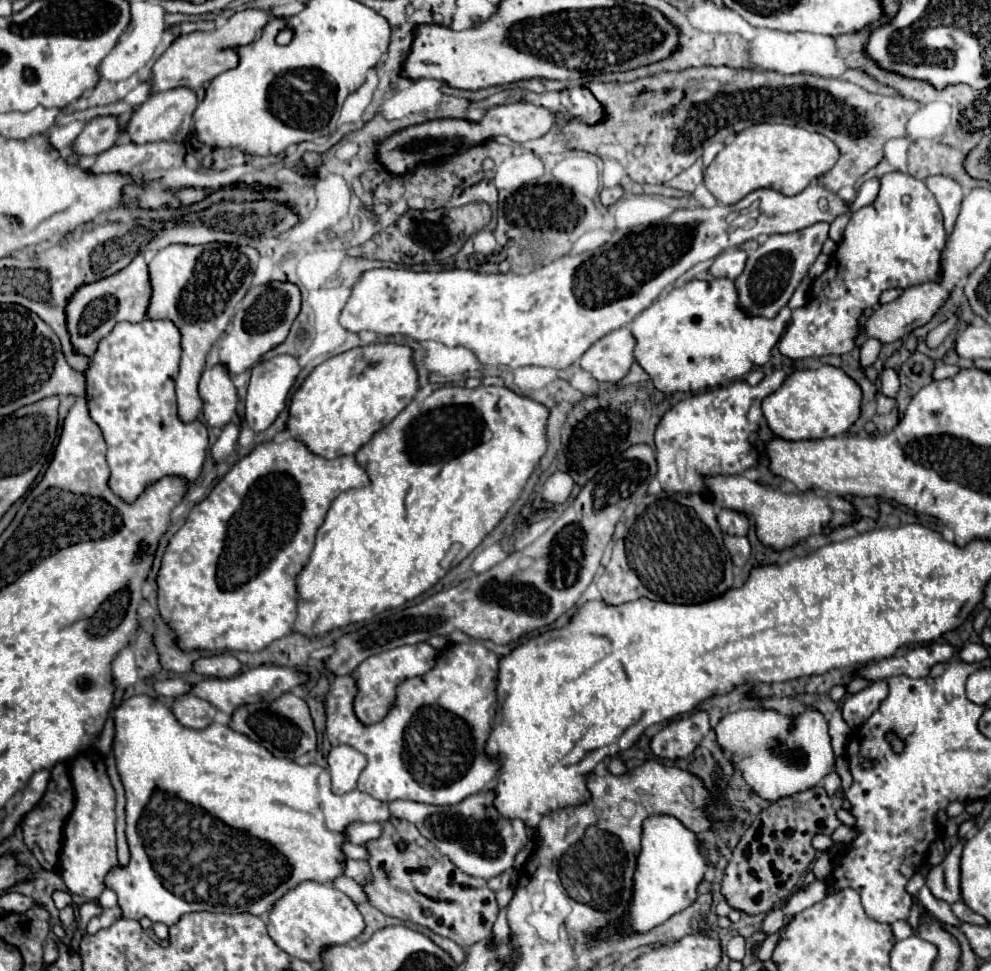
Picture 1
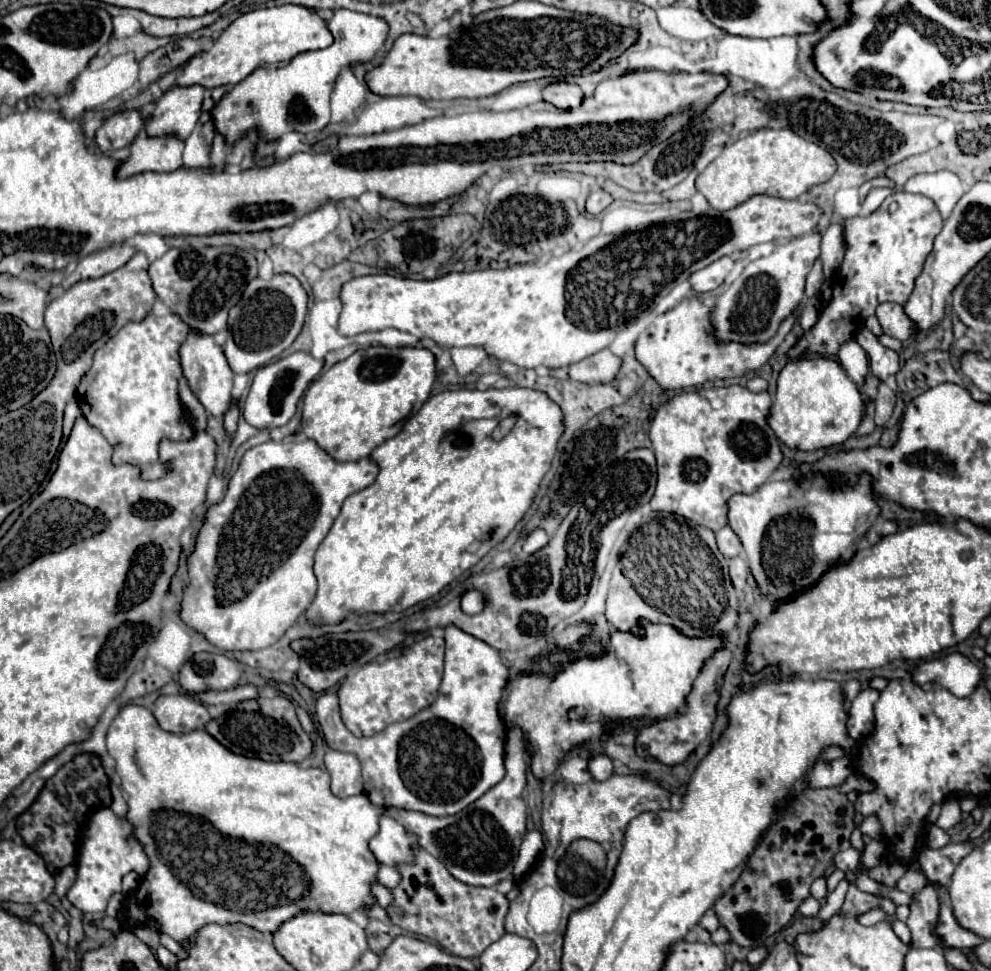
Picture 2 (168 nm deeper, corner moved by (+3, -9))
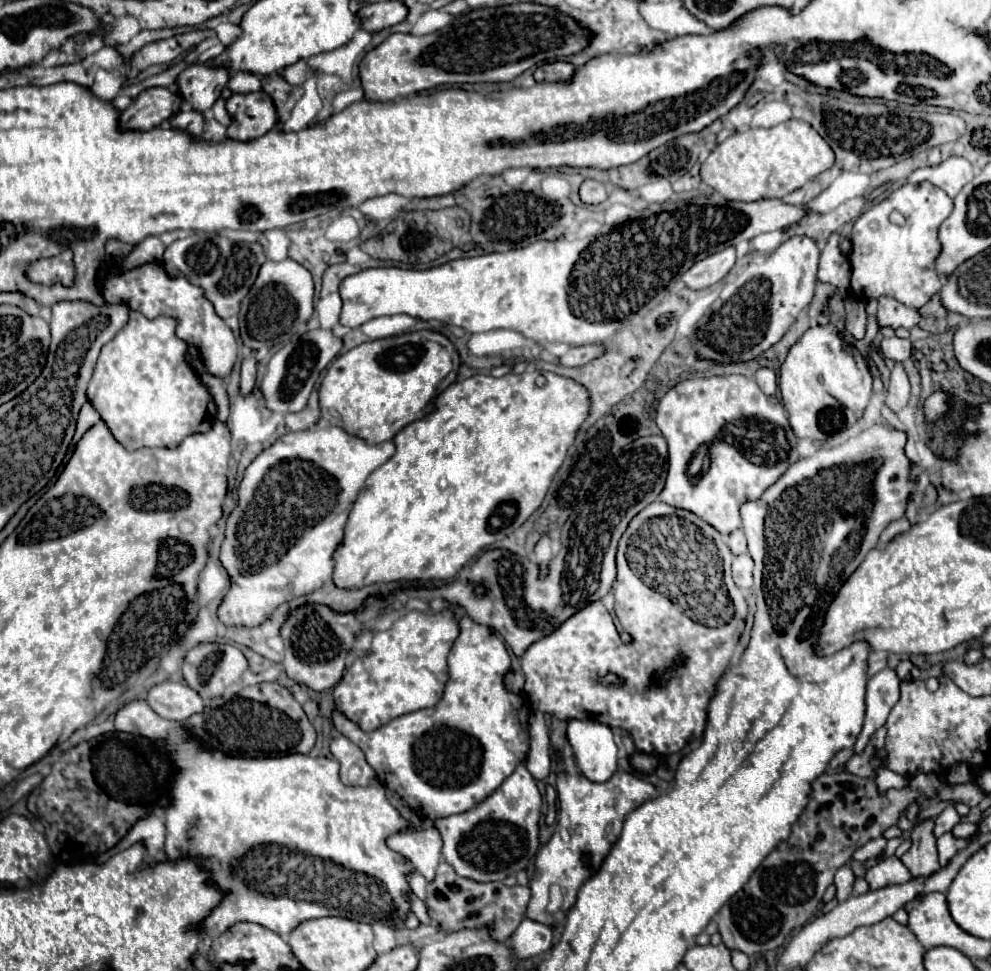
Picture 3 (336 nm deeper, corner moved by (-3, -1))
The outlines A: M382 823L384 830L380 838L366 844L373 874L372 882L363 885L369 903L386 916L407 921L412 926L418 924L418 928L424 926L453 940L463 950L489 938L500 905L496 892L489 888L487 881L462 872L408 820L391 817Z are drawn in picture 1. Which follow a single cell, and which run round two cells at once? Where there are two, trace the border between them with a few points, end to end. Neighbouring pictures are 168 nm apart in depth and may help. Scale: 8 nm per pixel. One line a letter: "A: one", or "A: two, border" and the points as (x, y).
A: one

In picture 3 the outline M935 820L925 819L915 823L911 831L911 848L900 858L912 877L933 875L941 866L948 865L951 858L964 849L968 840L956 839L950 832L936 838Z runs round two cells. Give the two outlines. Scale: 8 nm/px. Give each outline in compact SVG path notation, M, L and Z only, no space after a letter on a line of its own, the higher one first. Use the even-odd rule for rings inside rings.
M929 818L915 823L911 831L911 848L902 855L900 861L909 869L912 877L933 875L942 866L938 860L934 828L935 820Z
M947 832L937 838L936 846L940 865L948 865L951 858L953 858L958 851L964 849L967 842L968 840L966 839L956 839L950 832Z

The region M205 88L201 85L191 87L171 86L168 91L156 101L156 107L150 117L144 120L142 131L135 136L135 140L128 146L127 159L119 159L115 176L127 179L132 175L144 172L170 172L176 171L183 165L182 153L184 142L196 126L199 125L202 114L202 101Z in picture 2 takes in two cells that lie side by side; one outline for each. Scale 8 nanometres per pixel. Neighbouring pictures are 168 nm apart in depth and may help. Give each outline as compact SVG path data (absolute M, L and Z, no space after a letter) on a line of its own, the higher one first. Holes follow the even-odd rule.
M192 85L171 86L168 91L162 92L155 110L144 120L144 134L151 137L177 135L185 142L199 125L205 90L201 85Z
M141 131L128 146L127 159L119 159L115 176L127 179L144 172L176 171L183 165L184 141L177 135L151 137Z

